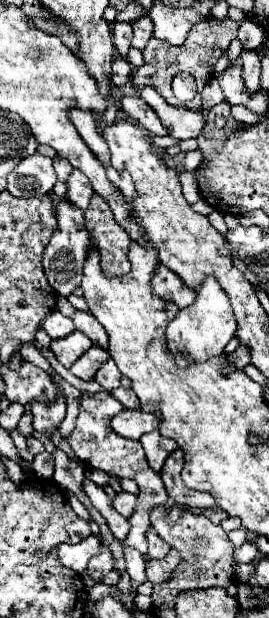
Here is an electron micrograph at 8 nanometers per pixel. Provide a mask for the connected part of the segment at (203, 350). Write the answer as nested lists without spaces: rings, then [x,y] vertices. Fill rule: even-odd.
[[[210,276],[204,280],[196,302],[176,314],[176,318],[168,324],[166,338],[168,338],[168,350],[174,354],[176,364],[188,366],[194,362],[206,362],[214,356],[224,354],[224,346],[234,338],[236,320],[232,314],[232,306],[228,304],[226,292],[216,286],[216,280]]]

